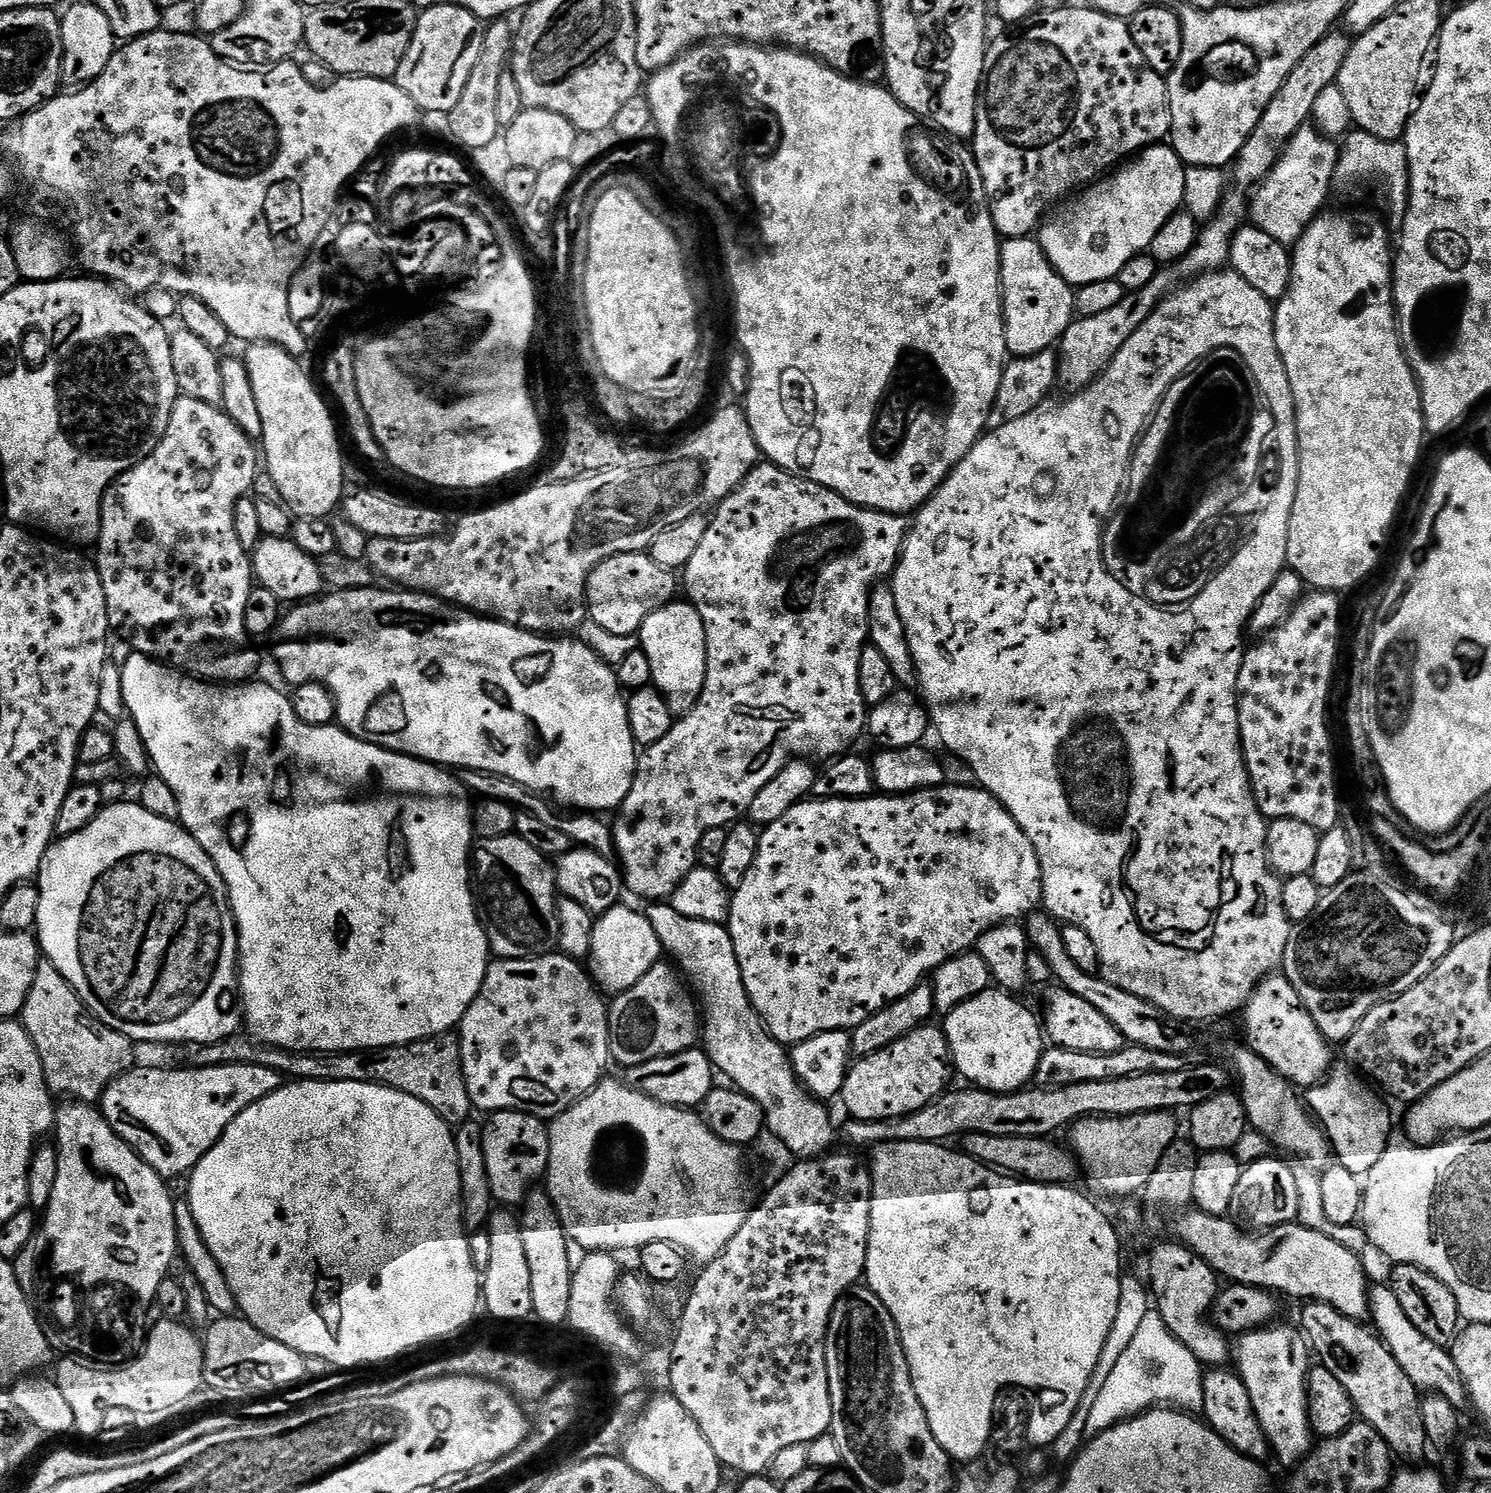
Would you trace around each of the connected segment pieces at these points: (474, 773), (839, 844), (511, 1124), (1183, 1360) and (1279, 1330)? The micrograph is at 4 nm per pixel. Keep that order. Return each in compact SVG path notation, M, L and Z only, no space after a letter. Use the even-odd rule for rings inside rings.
M461 768L458 772L458 779L469 793L475 794L477 792L475 794L477 797L486 800L501 800L502 802L511 804L513 808L521 812L534 814L534 818L539 818L541 822L549 824L549 826L562 830L562 834L566 834L566 838L570 838L573 845L589 848L606 857L613 855L614 841L612 838L612 828L609 825L604 825L600 821L603 819L595 812L572 810L565 814L547 795L539 792L530 792L526 786L522 786L518 782L514 782L502 774L490 774L486 770ZM563 814L568 816L563 816Z
M944 784L911 794L873 794L862 800L801 800L786 810L778 822L767 825L760 832L754 866L750 866L746 878L742 878L742 886L731 893L726 927L733 939L742 982L754 1010L760 1015L768 1033L779 1044L795 1046L814 1038L819 1032L843 1032L856 1028L887 1004L893 1004L898 998L910 994L914 986L925 983L926 977L942 966L942 962L954 958L960 952L969 951L976 945L978 938L986 934L986 930L1029 917L1041 907L1043 899L1044 887L1038 854L1018 822L1014 822L1009 812L983 788Z
M493 1112L484 1129L486 1174L490 1174L493 1201L500 1206L523 1205L528 1193L545 1179L550 1162L549 1125L525 1112Z
M1150 1310L1140 1324L1138 1334L1114 1366L1104 1389L1098 1394L1094 1406L1090 1406L1090 1418L1086 1421L1086 1437L1100 1436L1121 1420L1141 1416L1149 1408L1167 1406L1189 1414L1202 1409L1202 1382L1205 1369L1198 1358L1162 1322L1162 1314Z
M1280 1323L1243 1333L1240 1349L1234 1352L1234 1364L1236 1360L1235 1367L1246 1382L1246 1390L1250 1390L1250 1402L1254 1402L1254 1414L1258 1414L1271 1455L1287 1466L1295 1466L1314 1447L1307 1403L1310 1345L1299 1327Z

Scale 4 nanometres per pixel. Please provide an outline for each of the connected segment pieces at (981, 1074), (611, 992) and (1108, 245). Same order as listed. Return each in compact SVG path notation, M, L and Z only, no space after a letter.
M993 986L982 994L962 1002L953 1012L943 1017L942 1027L952 1051L955 1071L965 1076L969 1085L984 1088L987 1092L1019 1092L1036 1079L1038 1062L1046 1047L1046 1033L1041 1021L1013 993Z
M619 904L597 917L588 970L601 993L615 998L634 986L638 979L659 963L663 952L662 944L645 913Z
M1161 142L1144 149L1111 174L1087 185L1079 194L1065 199L1038 229L1040 249L1051 262L1052 269L1073 286L1114 280L1130 258L1151 249L1158 230L1162 230L1170 217L1181 211L1186 190L1185 167L1180 155L1167 143Z

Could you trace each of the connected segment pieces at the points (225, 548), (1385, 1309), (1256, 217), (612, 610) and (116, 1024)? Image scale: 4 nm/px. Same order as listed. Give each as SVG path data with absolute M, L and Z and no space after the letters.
M180 396L174 402L172 413L166 426L166 434L162 442L142 462L138 462L130 470L126 470L104 492L104 501L100 507L100 539L94 545L94 563L102 578L102 590L106 594L106 614L108 626L129 644L132 652L140 652L152 660L182 672L186 676L194 676L198 680L206 680L213 684L243 684L251 681L256 672L256 648L246 630L246 598L250 598L250 590L254 587L252 557L249 549L238 542L238 534L234 531L234 506L243 496L252 492L252 483L258 471L257 445L234 426L234 422L224 413L223 407L206 402L198 402L198 398Z
M1373 1283L1368 1294L1368 1311L1380 1339L1388 1347L1390 1354L1394 1354L1398 1366L1406 1370L1406 1378L1410 1378L1410 1382L1414 1382L1421 1393L1446 1398L1446 1402L1450 1402L1458 1410L1463 1409L1463 1404L1469 1403L1466 1377L1458 1370L1451 1351L1430 1342L1430 1338L1426 1338L1426 1334L1422 1334L1422 1330L1418 1330L1418 1326L1414 1326L1410 1318L1406 1318L1406 1310L1402 1310L1398 1294L1394 1294L1392 1287L1387 1283Z
M1315 126L1299 128L1270 174L1266 174L1266 178L1251 193L1251 223L1266 230L1270 238L1278 238L1278 242L1295 246L1310 222L1325 211L1328 191L1336 180L1337 159L1338 144L1335 139L1322 135Z
M647 551L614 554L590 574L586 593L587 615L610 634L637 635L642 622L646 622L654 609L661 608L677 595L678 580L672 576L675 575L658 566Z
M138 802L110 804L101 807L100 813L78 834L57 839L48 849L38 873L40 901L36 915L35 935L40 951L60 971L62 978L80 995L82 1002L106 1026L118 1030L133 1042L145 1040L148 1044L192 1044L203 1046L235 1036L242 1028L242 1008L238 1003L240 977L238 975L238 938L236 920L228 901L228 891L222 882L222 874L214 862L198 846L183 824L175 820L157 818Z

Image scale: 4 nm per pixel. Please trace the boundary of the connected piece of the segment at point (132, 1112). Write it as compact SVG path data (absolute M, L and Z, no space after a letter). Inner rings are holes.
M261 1064L172 1069L140 1067L134 1066L110 1081L100 1095L98 1107L108 1125L165 1178L191 1173L242 1110L282 1086L281 1073Z

